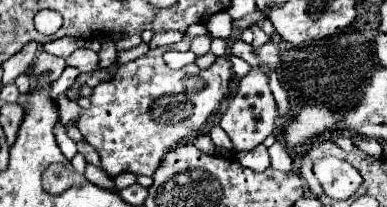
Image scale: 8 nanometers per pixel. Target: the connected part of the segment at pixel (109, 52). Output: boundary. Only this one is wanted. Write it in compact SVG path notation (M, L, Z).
M110 40L102 41L102 48L98 53L99 66L98 69L104 69L116 60L117 50L116 42Z

